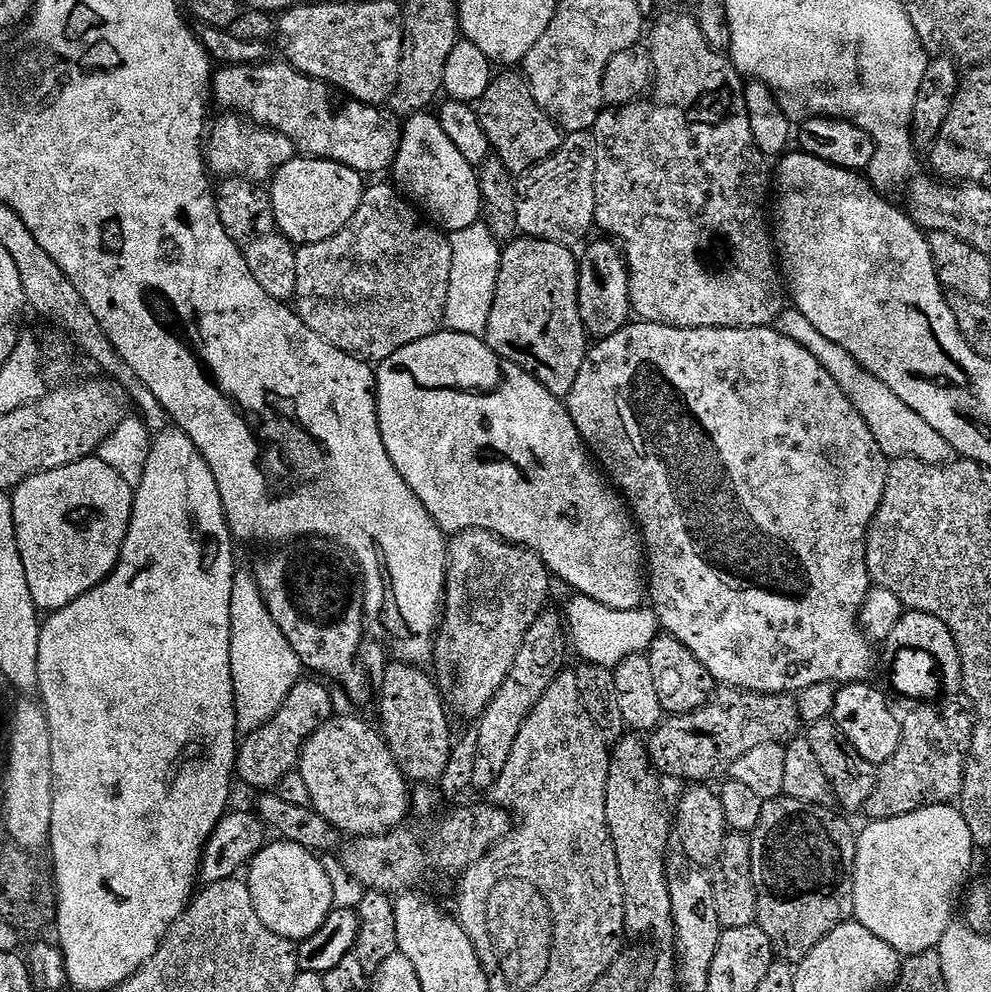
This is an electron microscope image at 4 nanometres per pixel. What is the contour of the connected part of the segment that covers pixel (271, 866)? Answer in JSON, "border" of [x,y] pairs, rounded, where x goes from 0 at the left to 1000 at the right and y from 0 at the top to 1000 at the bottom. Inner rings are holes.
{"border":[[[284,845],[267,850],[249,876],[248,890],[260,925],[276,942],[296,950],[317,942],[337,916],[337,898],[324,864],[295,848]]]}

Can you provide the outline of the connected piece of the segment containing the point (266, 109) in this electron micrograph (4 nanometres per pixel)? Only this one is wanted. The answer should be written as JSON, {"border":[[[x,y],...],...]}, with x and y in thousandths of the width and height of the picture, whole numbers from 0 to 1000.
{"border":[[[271,63],[223,68],[214,78],[213,100],[217,108],[219,105],[226,109],[222,111],[241,115],[259,127],[275,129],[293,139],[308,158],[339,161],[364,175],[391,174],[404,145],[401,126],[399,129],[382,108],[373,105],[351,103],[344,113],[338,113],[331,93],[332,86],[306,77],[294,65]]]}

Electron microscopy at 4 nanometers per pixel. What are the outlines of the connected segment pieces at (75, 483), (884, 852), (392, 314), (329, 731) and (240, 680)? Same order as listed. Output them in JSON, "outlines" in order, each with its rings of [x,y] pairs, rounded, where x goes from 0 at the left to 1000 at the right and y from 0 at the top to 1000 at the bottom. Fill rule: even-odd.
{"outlines":[[[[100,459],[26,481],[11,497],[10,503],[30,603],[34,603],[41,618],[51,619],[71,611],[71,607],[98,593],[115,576],[129,537],[129,527],[133,525],[135,492]]],[[[943,810],[922,817],[922,821],[910,821],[910,825],[881,827],[875,833],[877,835],[872,840],[864,843],[864,876],[861,881],[863,930],[874,933],[878,942],[890,946],[890,950],[907,960],[909,965],[941,959],[951,942],[955,942],[963,929],[964,923],[961,922],[964,919],[966,922],[974,898],[973,886],[981,875],[983,852],[975,825],[968,814]]],[[[395,184],[392,185],[372,186],[368,191],[362,214],[353,221],[352,226],[344,234],[329,243],[304,249],[299,255],[302,293],[307,295],[313,293],[314,290],[323,289],[323,298],[317,299],[311,306],[312,313],[315,314],[315,320],[312,318],[309,323],[313,333],[317,333],[317,337],[321,337],[324,343],[333,345],[335,351],[340,351],[351,358],[377,367],[382,367],[390,361],[394,361],[395,357],[400,356],[406,349],[416,348],[420,344],[425,344],[426,341],[436,339],[437,336],[445,332],[449,319],[454,270],[456,268],[456,250],[453,239],[443,231],[436,229]]],[[[343,722],[331,726],[323,735],[321,735],[314,744],[307,750],[307,755],[303,761],[301,777],[305,788],[309,788],[309,796],[313,796],[313,810],[318,819],[334,832],[339,839],[348,841],[352,839],[352,844],[366,845],[368,843],[386,843],[390,839],[395,839],[397,835],[403,835],[409,830],[408,822],[414,819],[414,790],[409,786],[404,778],[404,773],[398,768],[395,756],[392,755],[392,749],[387,747],[386,741],[378,733],[374,734],[371,730],[366,730],[363,726],[358,726],[355,722]]],[[[239,576],[236,583],[232,599],[232,675],[238,705],[238,736],[249,740],[268,732],[281,720],[289,700],[305,684],[305,670],[285,635],[281,635],[257,582],[251,576]]]]}

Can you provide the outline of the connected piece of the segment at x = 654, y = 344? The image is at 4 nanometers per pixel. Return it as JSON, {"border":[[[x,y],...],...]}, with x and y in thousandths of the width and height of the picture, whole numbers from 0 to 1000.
{"border":[[[638,325],[633,330],[624,333],[619,339],[606,342],[594,350],[593,359],[587,365],[587,373],[583,373],[583,381],[579,381],[579,389],[571,401],[571,406],[573,416],[577,419],[579,429],[583,429],[586,442],[603,465],[604,471],[613,477],[617,487],[628,497],[629,503],[644,529],[644,535],[652,553],[652,593],[656,598],[656,613],[662,618],[665,632],[673,640],[688,647],[688,651],[695,653],[700,659],[700,663],[704,663],[704,667],[708,667],[708,671],[712,671],[712,675],[716,675],[724,691],[745,694],[752,698],[768,698],[786,702],[808,698],[813,692],[821,692],[821,688],[851,692],[872,688],[879,682],[876,680],[880,677],[881,650],[868,632],[868,616],[873,613],[872,608],[877,594],[881,592],[874,571],[874,546],[876,545],[876,532],[886,518],[886,510],[890,510],[898,465],[895,460],[890,458],[882,438],[878,438],[878,429],[874,429],[870,417],[866,417],[866,413],[860,408],[860,403],[854,401],[854,397],[848,392],[848,386],[842,381],[838,381],[838,377],[831,372],[829,365],[825,365],[825,361],[821,361],[821,357],[817,357],[817,353],[805,349],[805,345],[793,341],[779,329],[774,331],[677,331],[667,327]]]}

